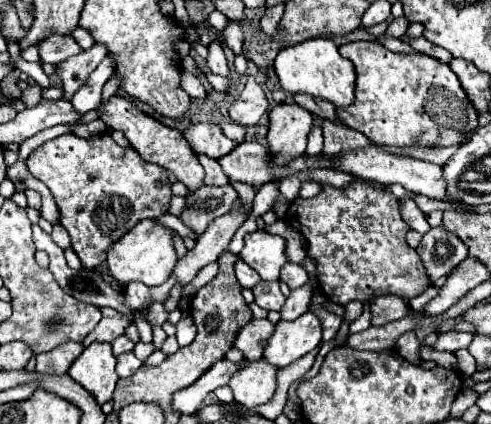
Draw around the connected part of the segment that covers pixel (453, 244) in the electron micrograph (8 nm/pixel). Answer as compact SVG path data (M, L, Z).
M438 226L424 234L416 252L420 254L428 280L434 284L438 278L446 276L448 270L456 268L466 258L468 248L460 238L448 234L442 226Z

